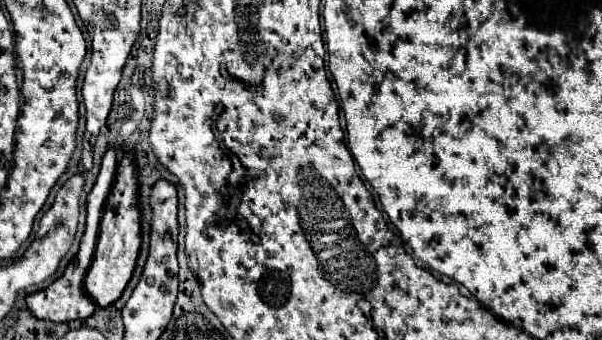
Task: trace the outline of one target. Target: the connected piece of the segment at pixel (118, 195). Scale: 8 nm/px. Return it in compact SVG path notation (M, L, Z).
M124 155L122 161L118 163L114 187L108 195L106 209L102 215L96 253L84 279L84 291L98 307L108 307L114 301L118 301L134 273L134 265L136 265L136 257L138 257L138 249L142 241L136 191L138 191L138 179L136 179L136 169L134 169L134 159L132 155Z

